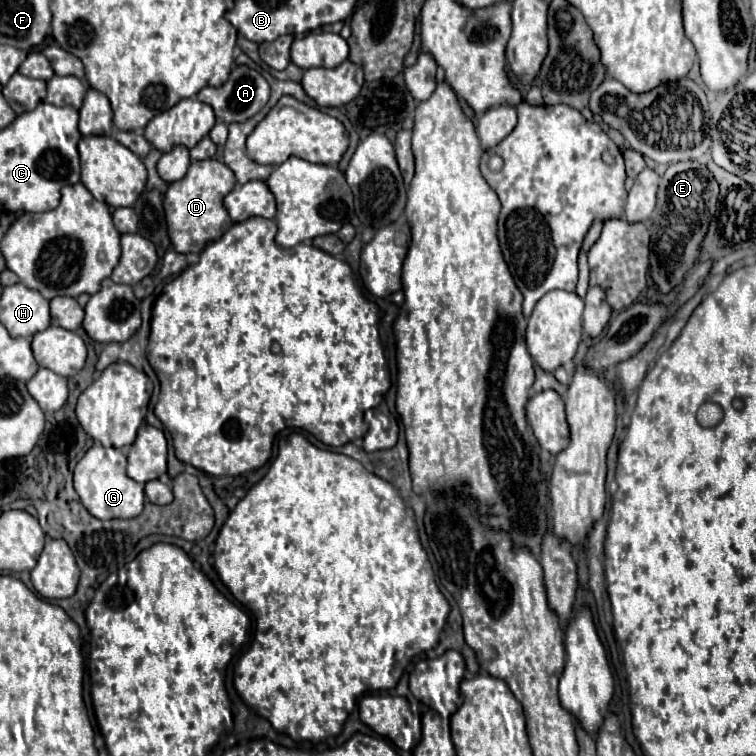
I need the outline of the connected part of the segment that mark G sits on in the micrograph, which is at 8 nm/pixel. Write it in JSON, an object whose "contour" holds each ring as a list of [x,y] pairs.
{"contour":[[[93,444],[85,452],[85,456],[77,462],[73,470],[73,478],[75,478],[75,492],[79,494],[81,504],[99,520],[133,518],[133,516],[139,516],[143,510],[143,504],[145,504],[143,484],[137,484],[135,480],[131,480],[125,472],[125,466],[113,464],[107,458],[105,448],[101,444]]]}

